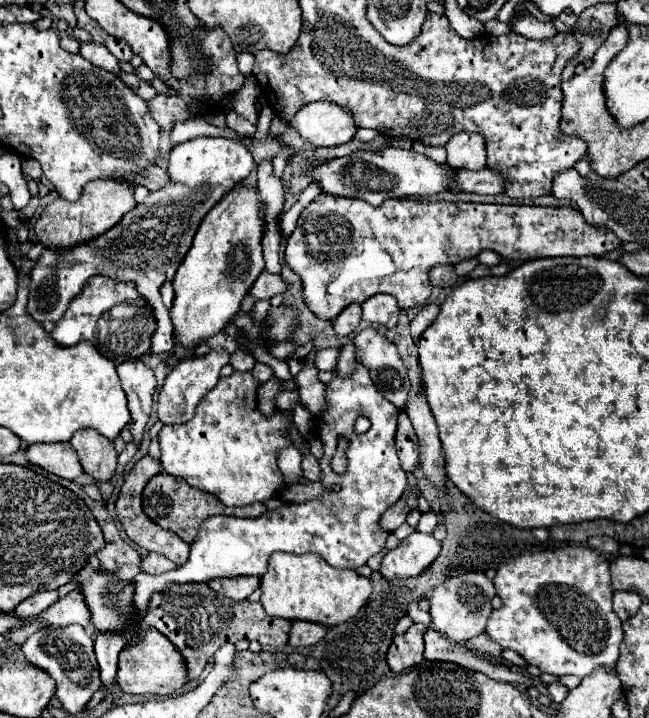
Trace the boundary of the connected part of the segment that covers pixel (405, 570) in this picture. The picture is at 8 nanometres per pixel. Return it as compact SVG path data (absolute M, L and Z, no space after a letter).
M415 530L411 536L401 540L395 550L389 550L383 556L379 572L389 580L417 576L439 556L439 550L441 542L435 540L433 534Z

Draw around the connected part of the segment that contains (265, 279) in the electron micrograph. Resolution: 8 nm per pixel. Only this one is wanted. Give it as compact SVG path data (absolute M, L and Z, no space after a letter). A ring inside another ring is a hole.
M263 270L249 292L251 292L251 296L255 296L257 300L259 300L259 298L267 298L267 300L269 300L271 296L283 294L283 292L287 292L287 290L289 290L289 284L285 282L285 278L283 278L281 274L279 274L279 276L273 276L271 272Z

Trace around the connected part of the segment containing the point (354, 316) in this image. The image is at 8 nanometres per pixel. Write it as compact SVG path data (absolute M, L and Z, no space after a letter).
M349 304L333 322L333 328L339 336L351 334L361 322L361 306L359 304Z

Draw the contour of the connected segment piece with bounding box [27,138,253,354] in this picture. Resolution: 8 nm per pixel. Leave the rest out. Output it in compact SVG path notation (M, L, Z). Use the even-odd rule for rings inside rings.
M193 138L177 144L169 156L169 176L171 184L159 192L151 192L147 200L135 206L123 220L107 230L103 236L75 246L67 252L57 252L45 248L35 268L31 270L31 294L27 310L37 322L59 322L71 304L71 300L83 290L83 284L97 274L109 276L113 280L135 282L139 294L149 300L155 310L157 330L151 338L151 352L163 354L171 352L175 346L173 326L169 320L169 310L161 304L159 288L165 280L173 280L181 260L191 248L193 236L213 208L235 184L247 178L253 170L251 152L227 138Z

